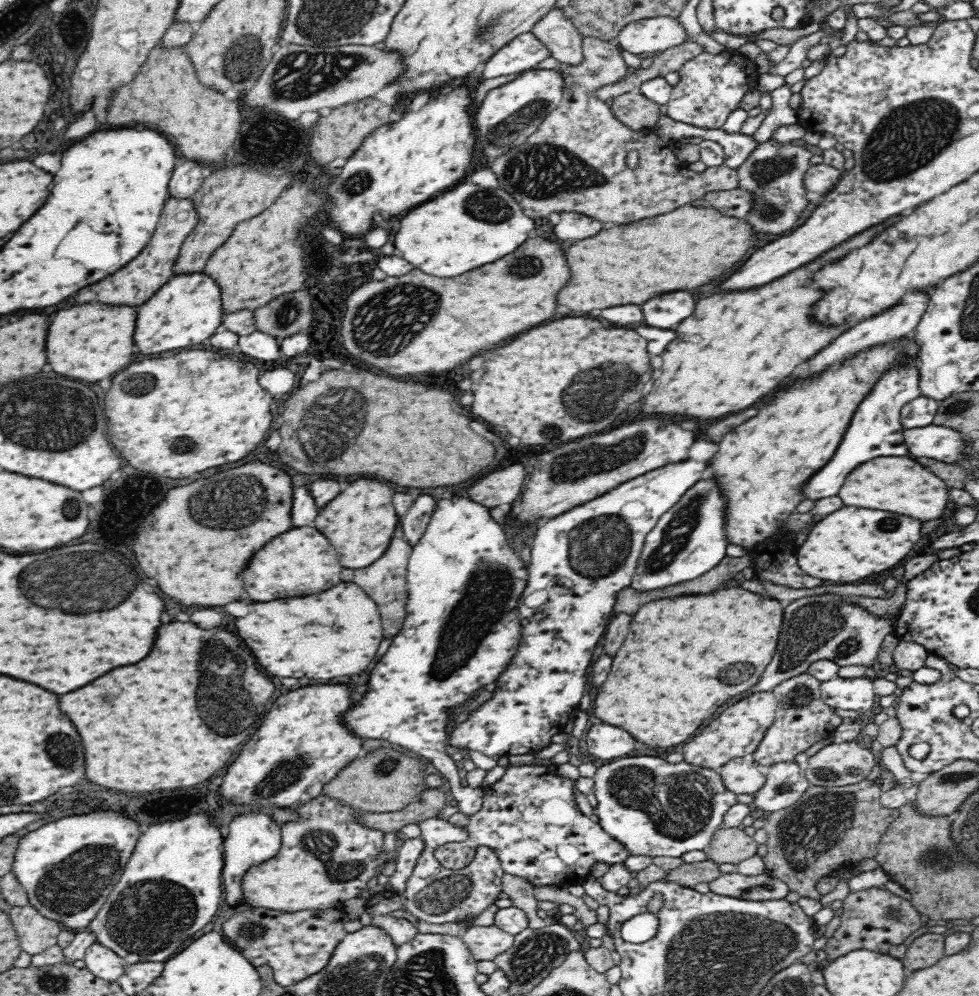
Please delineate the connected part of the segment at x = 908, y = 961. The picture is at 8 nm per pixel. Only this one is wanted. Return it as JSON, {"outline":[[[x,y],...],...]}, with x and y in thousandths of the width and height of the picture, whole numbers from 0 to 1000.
{"outline":[[[945,937],[926,951],[921,968],[932,976],[956,968],[964,960],[964,940]]]}

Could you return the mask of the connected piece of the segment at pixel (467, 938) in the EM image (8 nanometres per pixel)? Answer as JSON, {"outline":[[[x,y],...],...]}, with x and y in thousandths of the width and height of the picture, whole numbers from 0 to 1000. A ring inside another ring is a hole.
{"outline":[[[506,928],[501,930],[482,929],[471,936],[470,942],[487,965],[504,965],[507,960],[520,954],[526,944],[523,938],[515,936]]]}

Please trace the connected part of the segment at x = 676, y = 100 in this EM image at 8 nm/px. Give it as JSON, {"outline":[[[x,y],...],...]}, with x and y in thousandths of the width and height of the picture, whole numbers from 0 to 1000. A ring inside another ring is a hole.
{"outline":[[[747,49],[734,54],[711,55],[695,67],[694,75],[695,80],[687,85],[678,111],[688,120],[718,129],[737,129],[744,114],[756,106],[758,98],[773,88],[771,63]]]}

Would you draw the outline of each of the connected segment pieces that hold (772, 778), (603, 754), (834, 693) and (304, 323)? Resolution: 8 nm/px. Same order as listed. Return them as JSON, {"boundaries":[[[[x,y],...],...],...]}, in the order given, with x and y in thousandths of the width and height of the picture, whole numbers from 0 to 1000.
{"boundaries":[[[[799,763],[787,768],[782,785],[768,797],[767,811],[772,817],[785,817],[813,806],[825,793],[822,773],[812,763]]],[[[607,726],[599,737],[600,755],[621,765],[641,760],[650,753],[651,743],[631,729]]],[[[901,676],[893,683],[883,680],[874,683],[853,680],[838,687],[839,699],[850,711],[873,713],[876,716],[889,713],[891,707],[895,707],[895,701],[909,699],[915,695],[915,691],[914,685],[904,683]]],[[[313,291],[296,293],[280,299],[276,305],[259,313],[261,327],[283,341],[311,331],[319,323],[319,299]]]]}

